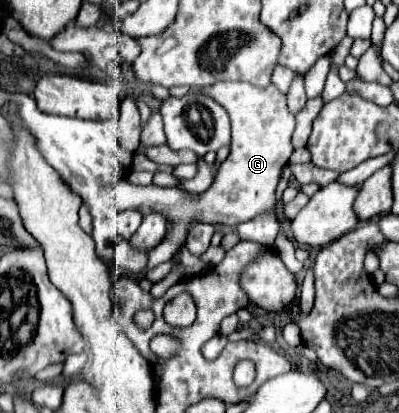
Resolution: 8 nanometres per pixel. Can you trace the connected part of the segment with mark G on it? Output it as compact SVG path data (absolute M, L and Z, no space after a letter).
M222 81L210 87L200 87L194 91L212 97L230 115L232 151L230 157L220 165L220 171L212 187L200 195L186 193L184 189L162 189L156 185L138 187L128 181L120 181L118 185L120 209L138 209L144 215L160 213L166 217L168 237L158 245L158 249L154 249L154 253L150 253L148 269L174 257L178 247L184 245L184 237L192 221L236 227L238 223L250 221L266 213L278 217L276 185L280 181L282 167L288 163L292 155L290 137L294 133L294 115L288 109L286 95L282 95L274 85L260 89L250 83L230 83L230 81Z

